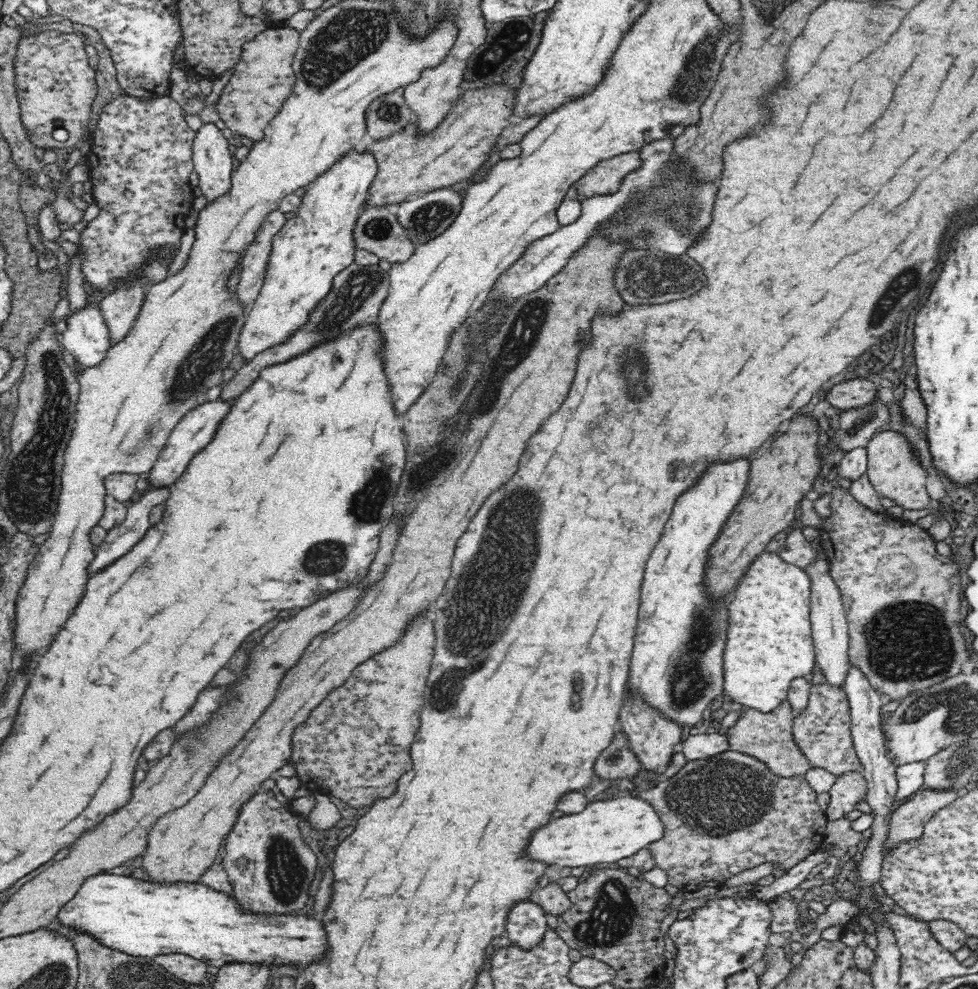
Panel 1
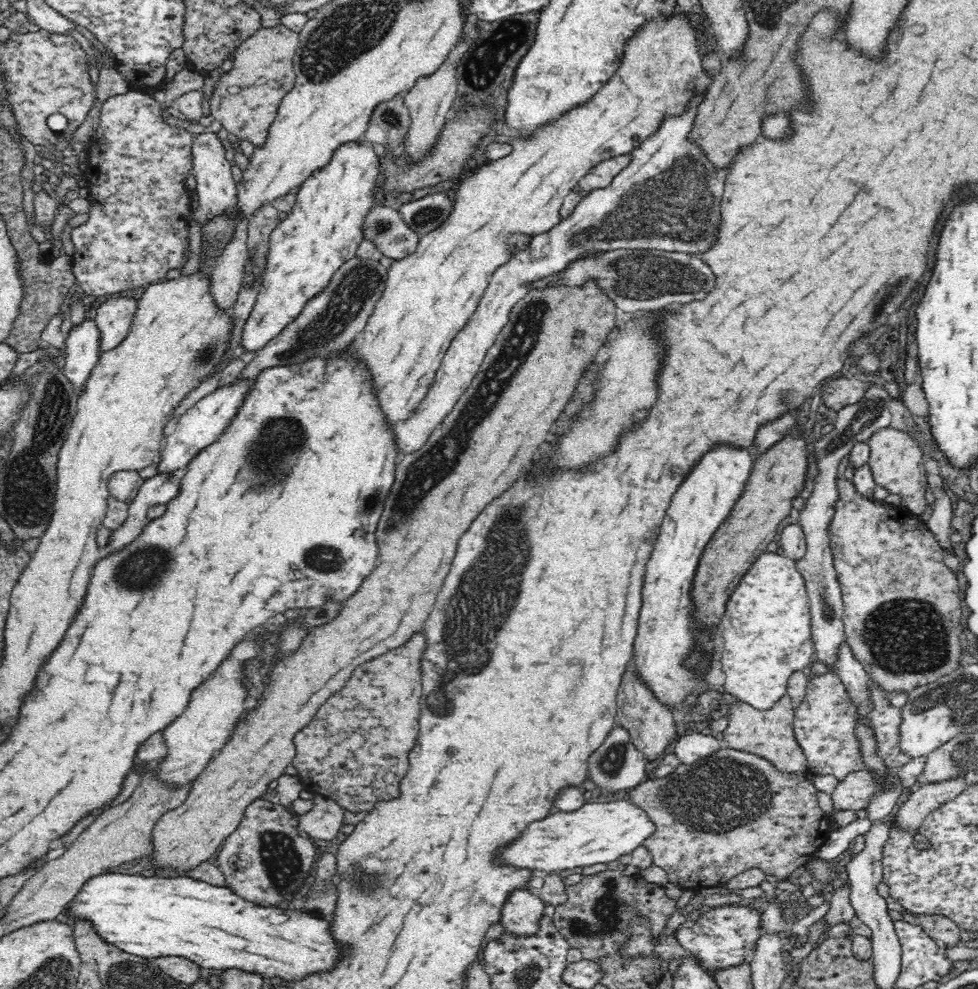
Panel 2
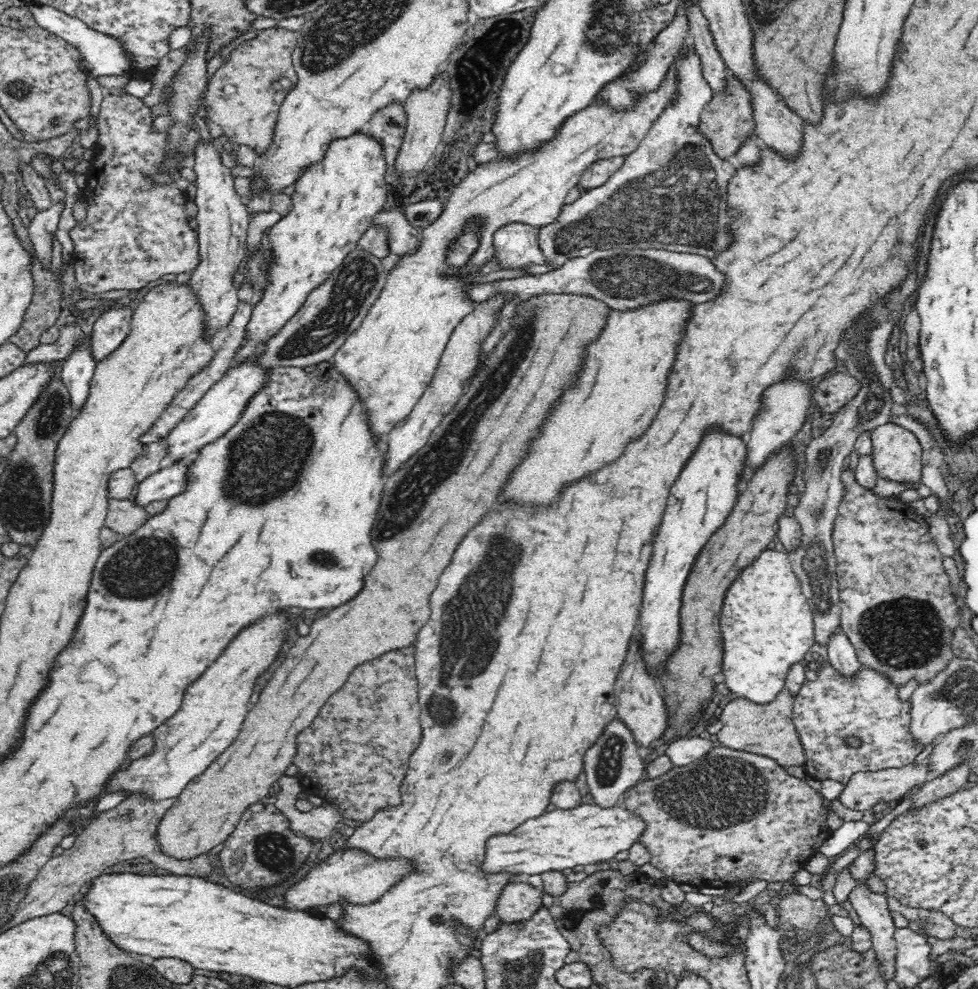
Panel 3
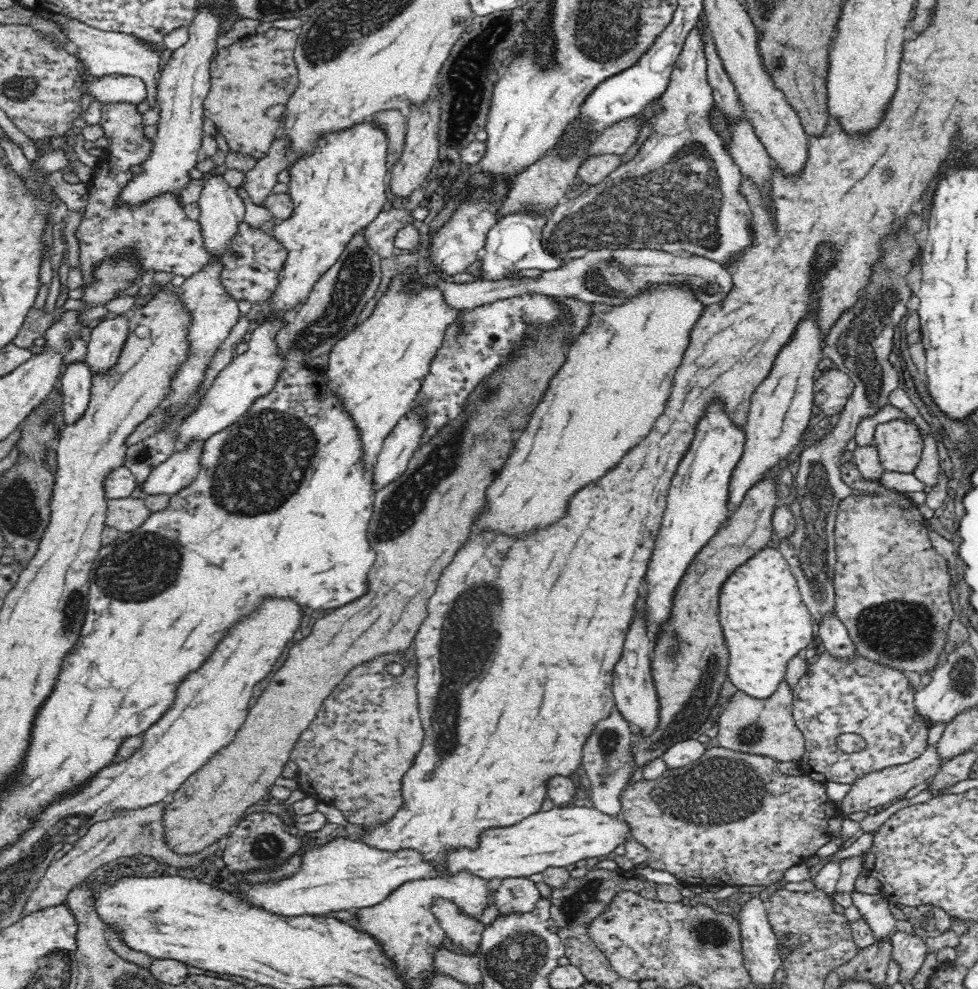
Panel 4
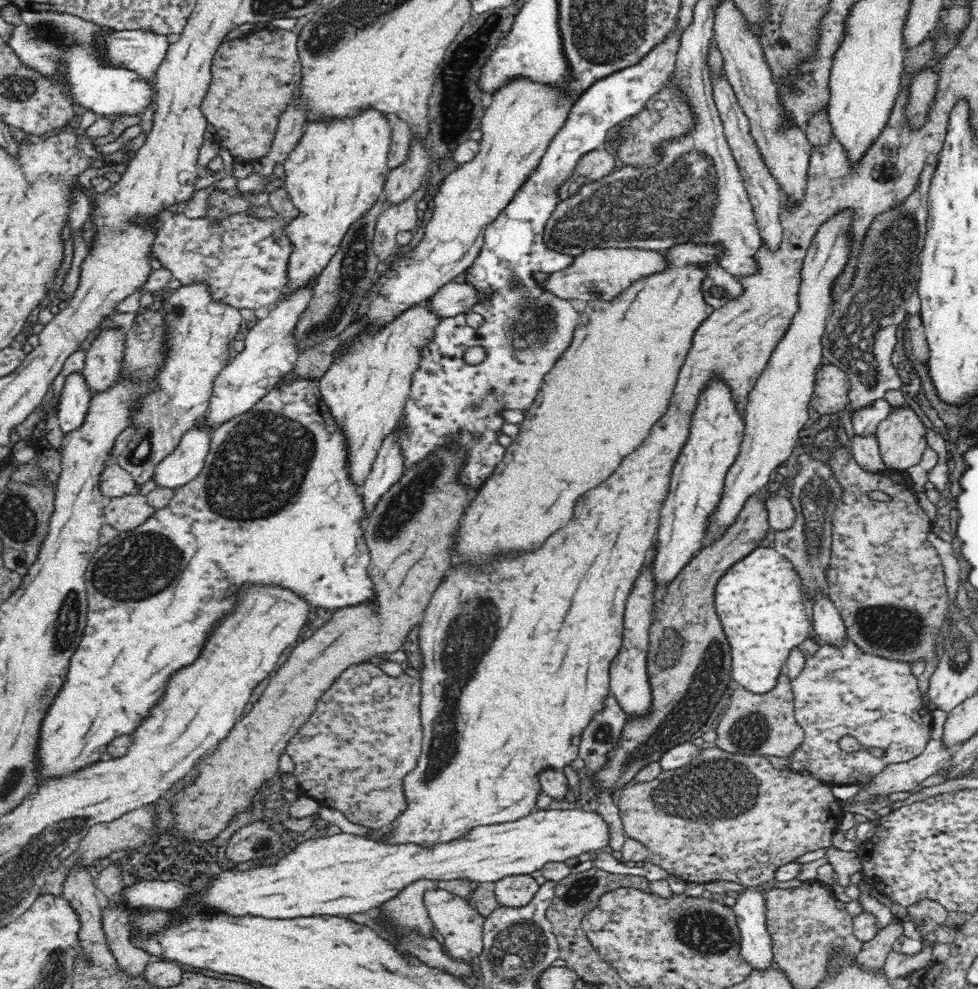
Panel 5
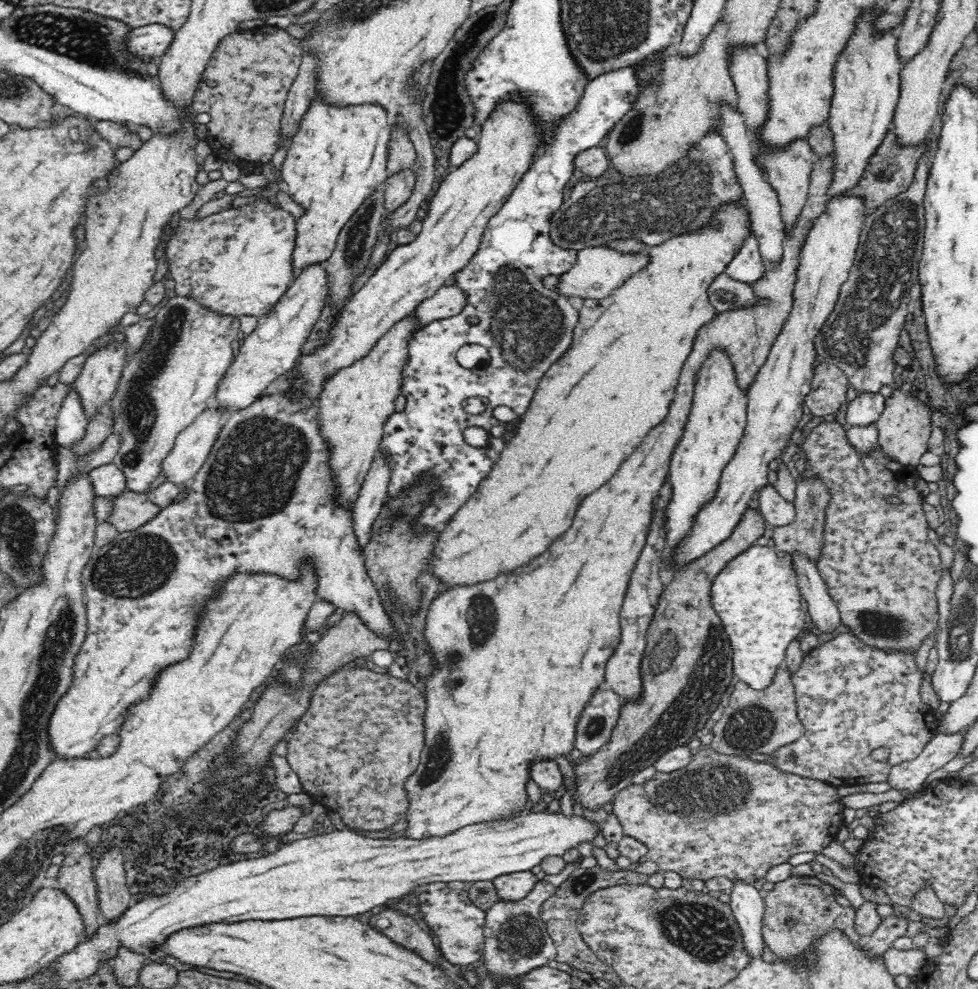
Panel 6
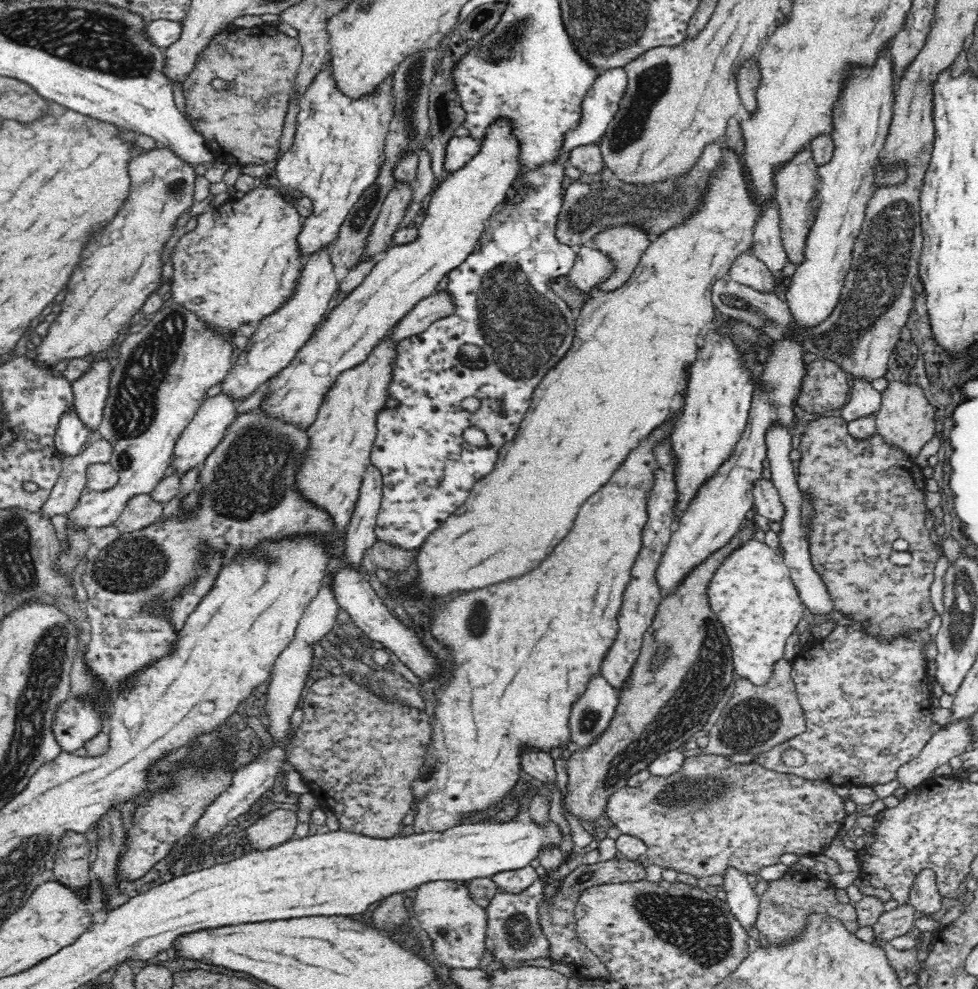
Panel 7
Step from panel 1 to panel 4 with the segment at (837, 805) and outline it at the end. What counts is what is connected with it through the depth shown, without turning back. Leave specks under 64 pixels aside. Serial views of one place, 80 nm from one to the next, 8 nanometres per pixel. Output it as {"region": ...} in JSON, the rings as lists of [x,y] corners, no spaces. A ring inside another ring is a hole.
{"region":[[[929,745],[919,758],[912,760],[910,763],[895,765],[878,772],[872,772],[868,776],[862,776],[852,784],[850,794],[841,800],[840,815],[844,818],[849,818],[854,813],[867,812],[872,808],[881,809],[886,807],[898,798],[904,797],[910,789],[934,777],[944,763],[940,759],[938,748],[935,745]]]}

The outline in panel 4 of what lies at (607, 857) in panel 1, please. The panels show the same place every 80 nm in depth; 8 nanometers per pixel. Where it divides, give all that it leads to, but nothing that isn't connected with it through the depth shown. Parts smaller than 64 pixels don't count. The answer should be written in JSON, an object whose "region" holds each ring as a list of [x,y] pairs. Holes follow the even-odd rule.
{"region":[[[566,806],[566,808],[552,808],[546,812],[538,812],[534,816],[528,816],[526,820],[510,826],[510,828],[492,828],[482,832],[478,850],[468,850],[468,848],[458,848],[452,850],[446,856],[446,872],[462,872],[468,870],[472,876],[478,876],[483,880],[508,879],[517,877],[530,877],[531,874],[538,874],[546,870],[548,866],[568,866],[578,860],[590,860],[592,863],[610,854],[618,844],[625,844],[631,836],[630,829],[626,822],[620,817],[607,816],[599,812],[596,808],[577,808]]]}

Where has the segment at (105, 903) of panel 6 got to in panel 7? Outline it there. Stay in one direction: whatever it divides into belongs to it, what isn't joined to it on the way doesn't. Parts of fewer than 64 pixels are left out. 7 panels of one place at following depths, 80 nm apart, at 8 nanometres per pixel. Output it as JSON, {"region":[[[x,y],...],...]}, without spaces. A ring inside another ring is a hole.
{"region":[[[115,805],[94,823],[96,826],[92,838],[96,842],[97,857],[90,867],[89,873],[92,878],[100,879],[104,883],[107,908],[114,910],[129,900],[128,896],[122,894],[119,886],[115,884],[117,877],[114,872],[116,872],[118,852],[124,846],[125,836],[125,830],[122,827],[122,814],[118,805]]]}

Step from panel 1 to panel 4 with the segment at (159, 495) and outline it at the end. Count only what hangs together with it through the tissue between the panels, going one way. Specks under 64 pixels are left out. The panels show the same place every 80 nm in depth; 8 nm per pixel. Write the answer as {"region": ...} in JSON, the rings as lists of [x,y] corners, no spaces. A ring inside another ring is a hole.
{"region":[[[190,438],[188,444],[154,468],[143,482],[144,492],[173,495],[186,488],[200,472],[204,441],[204,438]]]}

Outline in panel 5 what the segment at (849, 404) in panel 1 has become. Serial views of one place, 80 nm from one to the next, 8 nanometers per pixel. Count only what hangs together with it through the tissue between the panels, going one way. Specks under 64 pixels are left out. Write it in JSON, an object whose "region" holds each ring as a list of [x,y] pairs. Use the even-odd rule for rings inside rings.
{"region":[[[834,365],[820,366],[809,405],[820,415],[834,414],[849,401],[850,389],[846,372]]]}

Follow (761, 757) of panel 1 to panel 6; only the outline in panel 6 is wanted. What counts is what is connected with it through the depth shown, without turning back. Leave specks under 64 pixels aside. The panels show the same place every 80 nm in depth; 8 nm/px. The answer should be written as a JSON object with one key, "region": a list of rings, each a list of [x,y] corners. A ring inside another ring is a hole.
{"region":[[[785,664],[778,666],[772,682],[762,690],[756,690],[741,680],[735,681],[728,705],[711,730],[710,749],[728,756],[770,755],[776,749],[798,740],[805,733],[805,727],[798,718],[795,686],[790,672]]]}

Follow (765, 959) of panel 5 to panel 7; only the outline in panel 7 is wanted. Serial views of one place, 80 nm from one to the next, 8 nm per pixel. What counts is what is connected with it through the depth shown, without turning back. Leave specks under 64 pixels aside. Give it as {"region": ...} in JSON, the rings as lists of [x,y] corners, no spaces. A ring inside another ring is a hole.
{"region":[[[726,866],[724,870],[724,884],[720,887],[727,897],[725,901],[731,908],[731,911],[736,915],[736,918],[742,923],[742,926],[747,929],[751,944],[753,942],[754,935],[756,934],[755,922],[756,916],[758,916],[758,896],[754,893],[754,890],[750,888],[748,880],[745,878],[746,874],[740,872],[733,866]]]}

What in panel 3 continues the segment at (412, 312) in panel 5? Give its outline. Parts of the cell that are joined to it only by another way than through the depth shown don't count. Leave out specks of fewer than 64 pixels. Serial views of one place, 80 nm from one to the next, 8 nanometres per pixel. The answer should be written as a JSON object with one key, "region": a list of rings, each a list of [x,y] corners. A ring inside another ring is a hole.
{"region":[[[674,65],[669,68],[664,82],[657,91],[646,93],[633,109],[629,111],[616,111],[604,103],[596,105],[591,103],[584,110],[573,114],[559,128],[557,135],[549,142],[544,143],[537,151],[520,155],[517,159],[498,161],[492,159],[487,163],[477,165],[474,172],[464,177],[464,180],[453,188],[452,194],[447,198],[440,215],[429,224],[422,232],[422,244],[419,249],[410,254],[403,255],[400,264],[388,274],[386,285],[380,292],[379,298],[370,307],[362,325],[342,342],[342,346],[334,352],[330,363],[334,365],[334,371],[342,375],[352,385],[352,391],[356,391],[359,397],[359,404],[363,405],[362,411],[366,415],[368,431],[372,433],[374,447],[380,446],[387,434],[409,415],[414,409],[418,400],[423,396],[426,387],[431,383],[439,360],[448,344],[449,338],[454,333],[456,326],[464,316],[468,316],[476,304],[465,298],[465,291],[472,285],[472,282],[460,282],[450,280],[446,274],[478,274],[485,272],[494,261],[494,247],[492,247],[492,234],[508,222],[524,222],[536,228],[550,224],[556,220],[565,203],[566,195],[571,188],[579,186],[582,172],[593,162],[613,156],[627,157],[638,148],[638,145],[646,133],[650,130],[652,123],[662,114],[662,110],[668,106],[670,98],[676,94],[674,86]],[[473,218],[475,222],[481,222],[479,228],[480,246],[474,255],[469,258],[464,268],[452,269],[446,261],[446,242],[454,238],[464,222]]]}

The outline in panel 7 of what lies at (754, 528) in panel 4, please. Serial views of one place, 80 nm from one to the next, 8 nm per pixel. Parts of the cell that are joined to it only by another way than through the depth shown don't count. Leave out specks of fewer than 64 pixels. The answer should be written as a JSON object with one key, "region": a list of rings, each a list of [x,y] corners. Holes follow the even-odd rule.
{"region":[[[748,517],[746,526],[737,532],[732,541],[713,552],[701,565],[697,565],[692,574],[679,584],[676,592],[664,596],[660,601],[652,624],[642,636],[640,654],[634,666],[630,668],[624,684],[617,689],[618,704],[614,716],[610,718],[610,724],[591,746],[572,748],[572,754],[567,759],[568,783],[566,795],[562,795],[563,815],[570,813],[577,820],[593,825],[594,821],[604,815],[610,795],[627,787],[626,778],[645,770],[658,756],[681,749],[688,738],[702,731],[708,716],[732,682],[734,672],[732,649],[728,646],[726,634],[708,604],[708,582],[712,580],[714,572],[724,562],[724,558],[752,538],[754,525],[752,517]]]}

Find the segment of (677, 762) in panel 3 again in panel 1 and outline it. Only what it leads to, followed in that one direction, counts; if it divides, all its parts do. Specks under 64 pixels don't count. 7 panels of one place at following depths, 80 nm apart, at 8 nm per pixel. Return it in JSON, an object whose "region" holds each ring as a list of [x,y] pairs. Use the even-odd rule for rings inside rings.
{"region":[[[695,732],[685,733],[682,743],[677,749],[687,762],[702,761],[710,756],[717,756],[729,749],[727,735],[720,733]]]}

